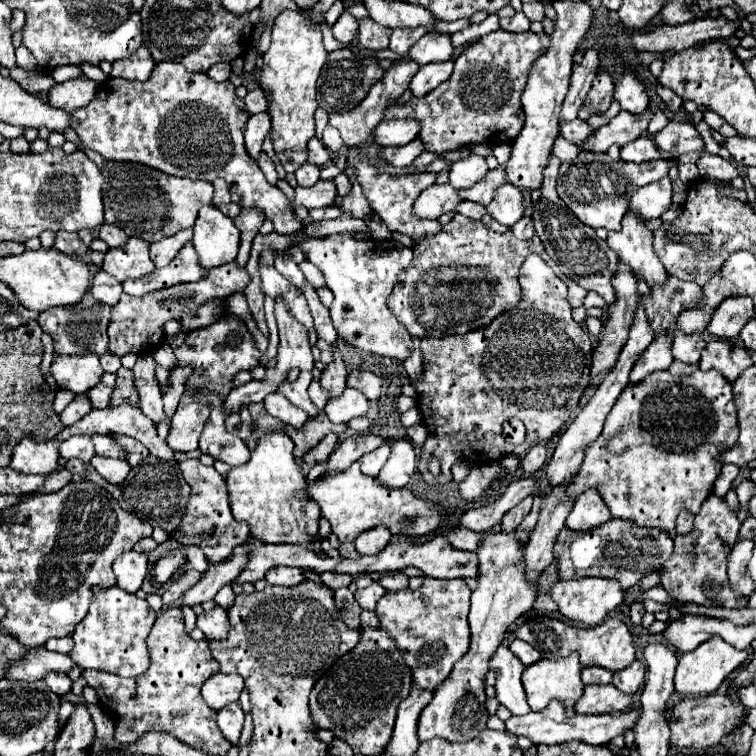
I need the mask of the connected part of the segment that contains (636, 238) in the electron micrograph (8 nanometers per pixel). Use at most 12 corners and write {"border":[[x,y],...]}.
{"border":[[634,214],[606,242],[636,280],[668,282],[652,232]]}

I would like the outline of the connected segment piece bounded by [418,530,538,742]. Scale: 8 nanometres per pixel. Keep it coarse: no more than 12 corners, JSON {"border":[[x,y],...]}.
{"border":[[518,532],[480,542],[470,648],[418,720],[420,742],[486,730],[484,676],[538,598]]}

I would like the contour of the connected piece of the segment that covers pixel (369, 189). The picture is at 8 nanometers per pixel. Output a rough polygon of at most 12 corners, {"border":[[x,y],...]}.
{"border":[[348,148],[372,212],[392,232],[422,242],[442,230],[412,214],[436,172],[392,176],[368,148]]}

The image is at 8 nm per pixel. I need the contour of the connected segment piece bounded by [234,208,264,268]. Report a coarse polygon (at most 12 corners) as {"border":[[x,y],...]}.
{"border":[[256,208],[242,210],[236,218],[240,250],[236,264],[246,266],[250,246],[264,214]]}

